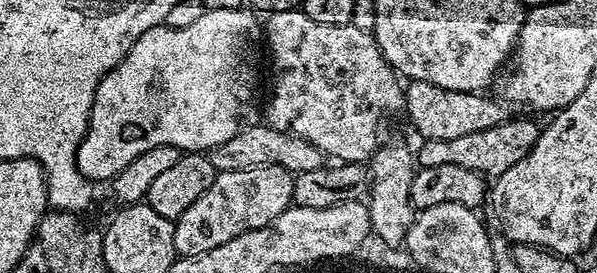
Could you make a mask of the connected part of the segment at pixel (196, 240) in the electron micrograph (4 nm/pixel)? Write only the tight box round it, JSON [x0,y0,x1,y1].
[174,165,295,256]

